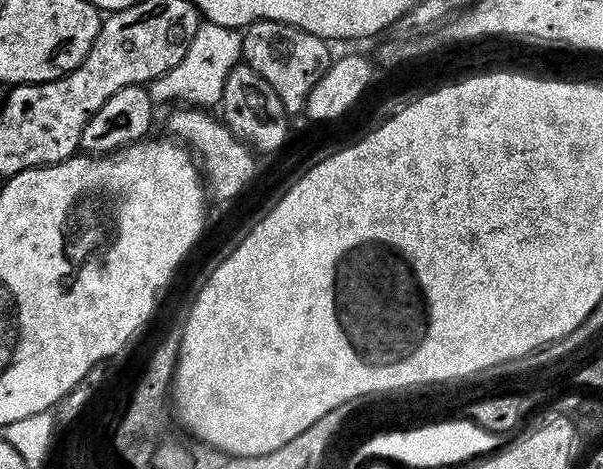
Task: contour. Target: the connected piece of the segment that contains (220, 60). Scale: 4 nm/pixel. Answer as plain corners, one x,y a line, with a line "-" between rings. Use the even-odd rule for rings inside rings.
206,22
196,32
196,40
192,40
188,56
184,56
184,60
172,68
172,72
153,83
152,97
155,103
174,102
170,104
185,104
190,108
217,107
224,96
228,76
243,61
242,39
243,35
239,31

